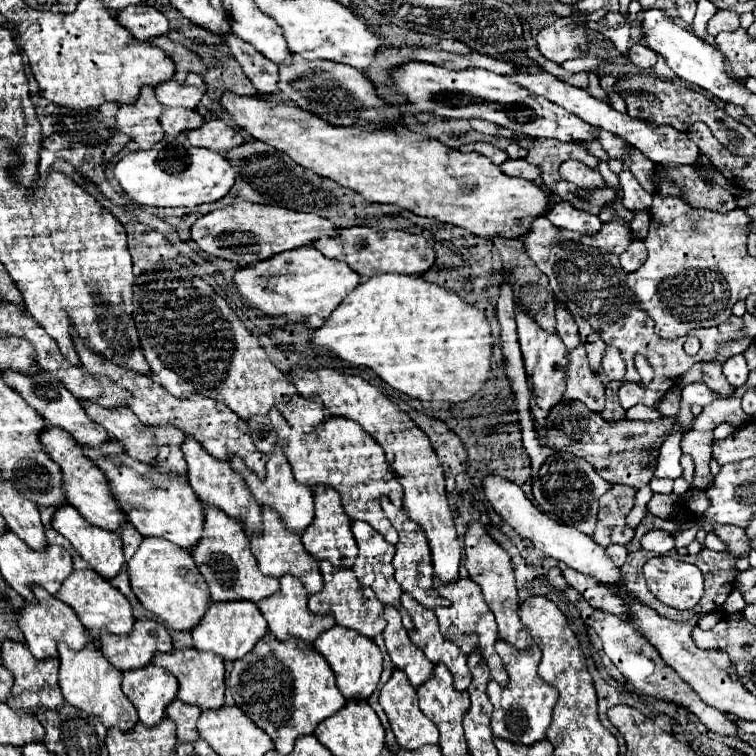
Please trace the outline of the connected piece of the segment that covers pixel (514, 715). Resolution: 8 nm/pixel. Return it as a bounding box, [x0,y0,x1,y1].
[487,638,559,746]

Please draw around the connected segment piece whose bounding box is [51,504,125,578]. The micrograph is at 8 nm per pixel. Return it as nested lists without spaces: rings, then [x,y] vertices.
[[[63,504],[55,514],[53,514],[53,520],[51,520],[51,526],[63,534],[71,546],[81,554],[81,558],[85,562],[91,564],[91,568],[101,574],[103,578],[113,578],[119,574],[121,566],[123,566],[123,542],[121,538],[115,534],[115,532],[109,532],[109,530],[101,530],[99,526],[93,526],[89,524],[73,506],[69,504]]]

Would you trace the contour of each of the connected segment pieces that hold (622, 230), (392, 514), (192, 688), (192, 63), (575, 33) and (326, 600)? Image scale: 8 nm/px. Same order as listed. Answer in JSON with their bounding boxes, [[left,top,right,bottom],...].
[[559,220,631,254],[379,496,449,608],[153,646,225,710],[149,36,207,82],[535,16,587,64],[309,564,385,638]]

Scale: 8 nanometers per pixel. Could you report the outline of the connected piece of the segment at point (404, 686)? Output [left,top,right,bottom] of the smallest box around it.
[379,670,439,750]

